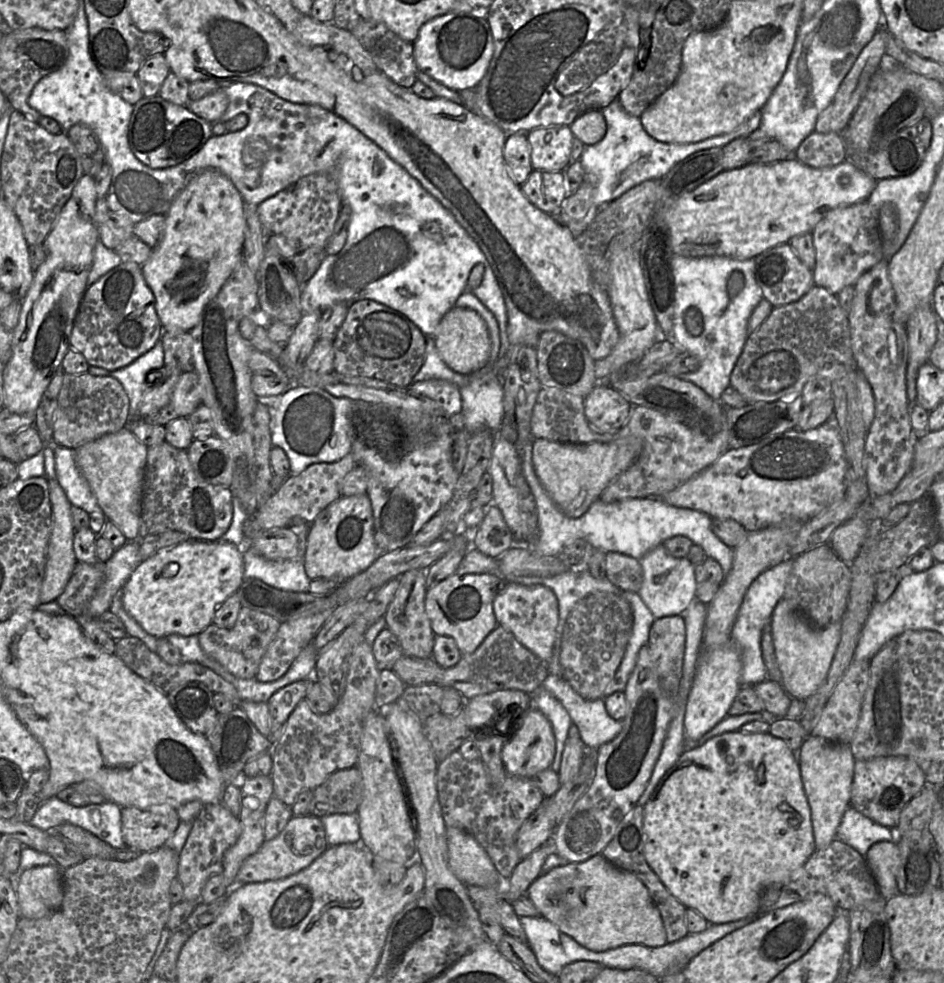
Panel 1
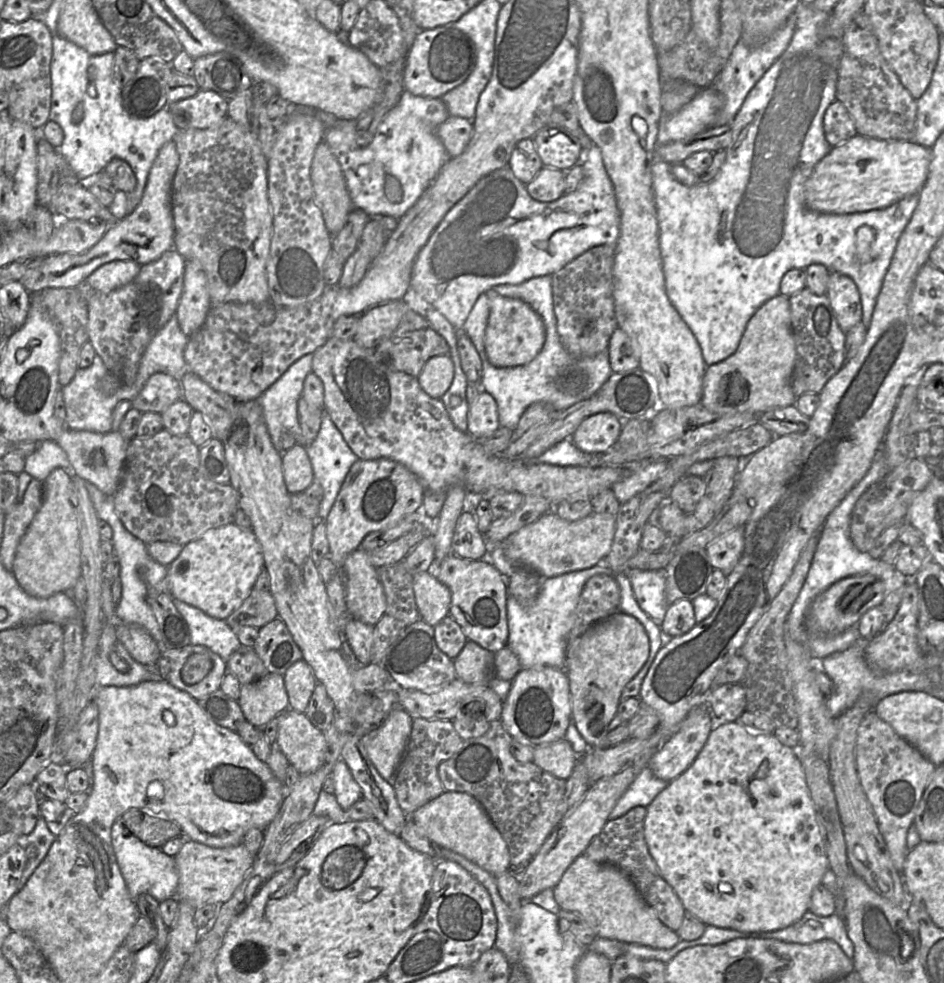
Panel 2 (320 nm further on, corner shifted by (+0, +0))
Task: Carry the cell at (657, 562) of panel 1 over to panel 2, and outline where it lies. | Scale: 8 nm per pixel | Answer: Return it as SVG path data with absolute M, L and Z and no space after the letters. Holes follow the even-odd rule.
M630 569L626 573L639 606L660 626L669 607L665 593L666 569Z

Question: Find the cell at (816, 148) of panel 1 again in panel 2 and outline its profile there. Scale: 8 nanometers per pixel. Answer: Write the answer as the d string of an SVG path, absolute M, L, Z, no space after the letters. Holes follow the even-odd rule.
M837 100L827 108L823 118L823 127L825 138L831 147L840 145L858 135L851 115Z

